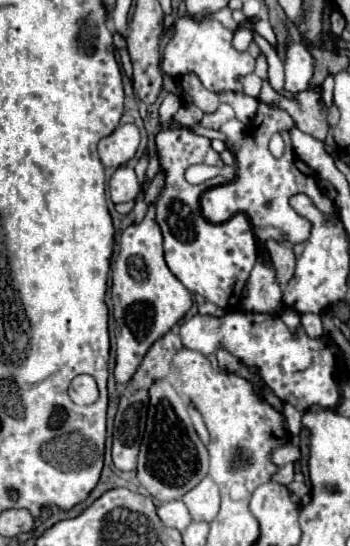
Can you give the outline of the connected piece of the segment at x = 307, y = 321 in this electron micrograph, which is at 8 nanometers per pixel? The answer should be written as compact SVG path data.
M307 312L305 316L301 316L301 326L305 328L305 332L311 338L321 338L325 336L323 326L321 326L321 316L313 316L313 312Z

